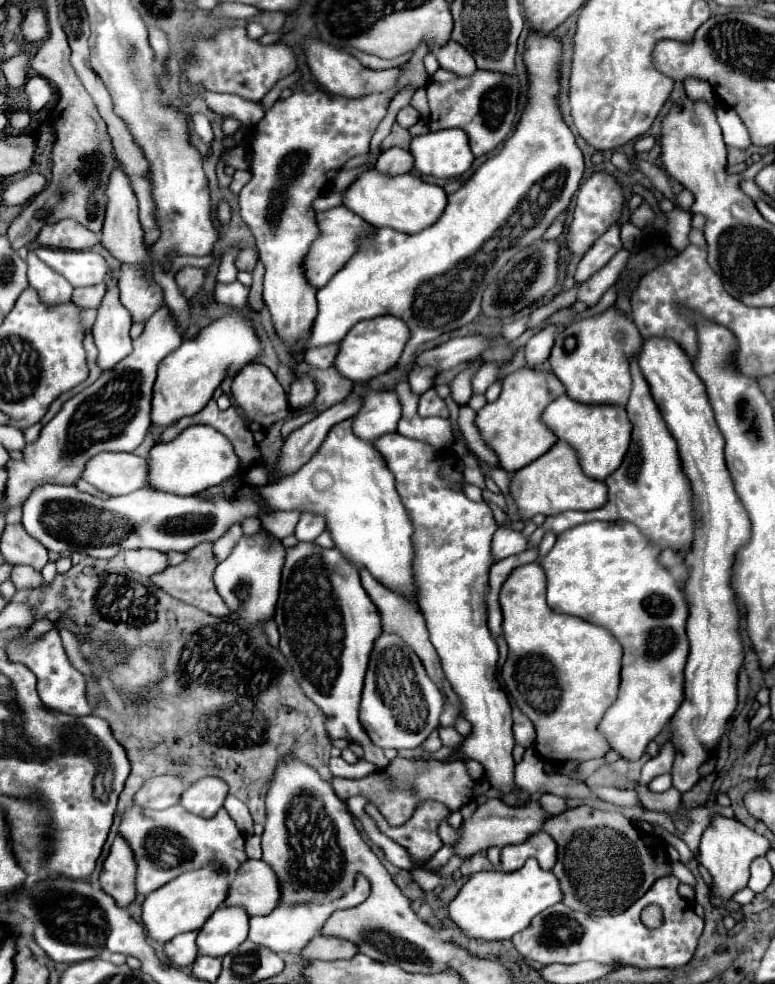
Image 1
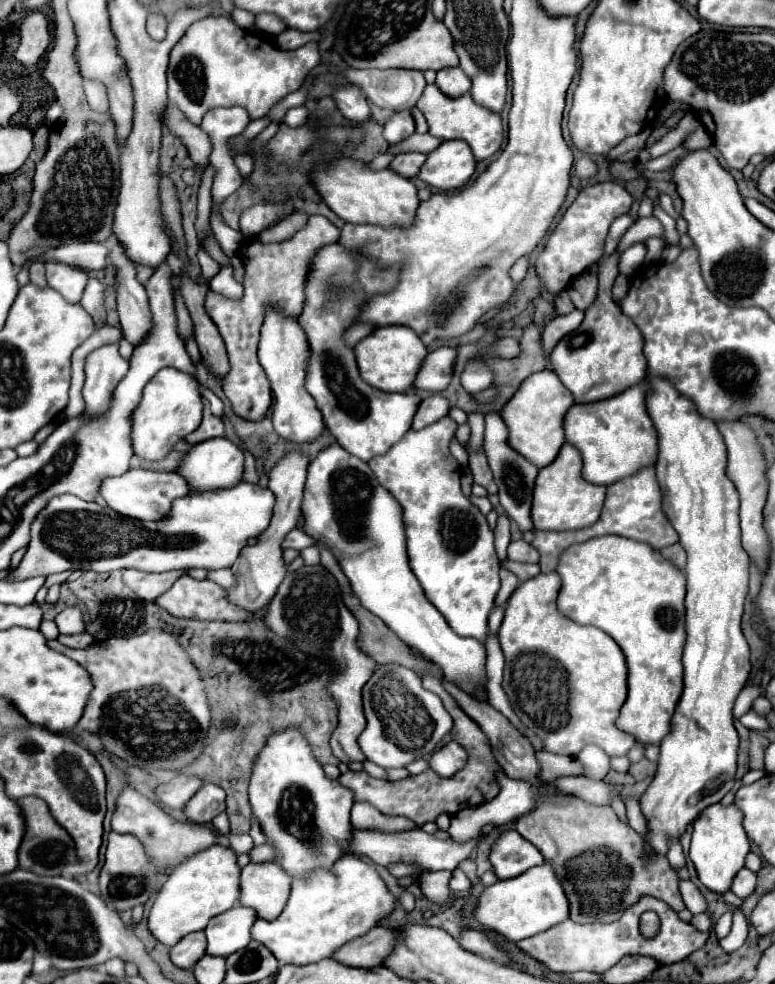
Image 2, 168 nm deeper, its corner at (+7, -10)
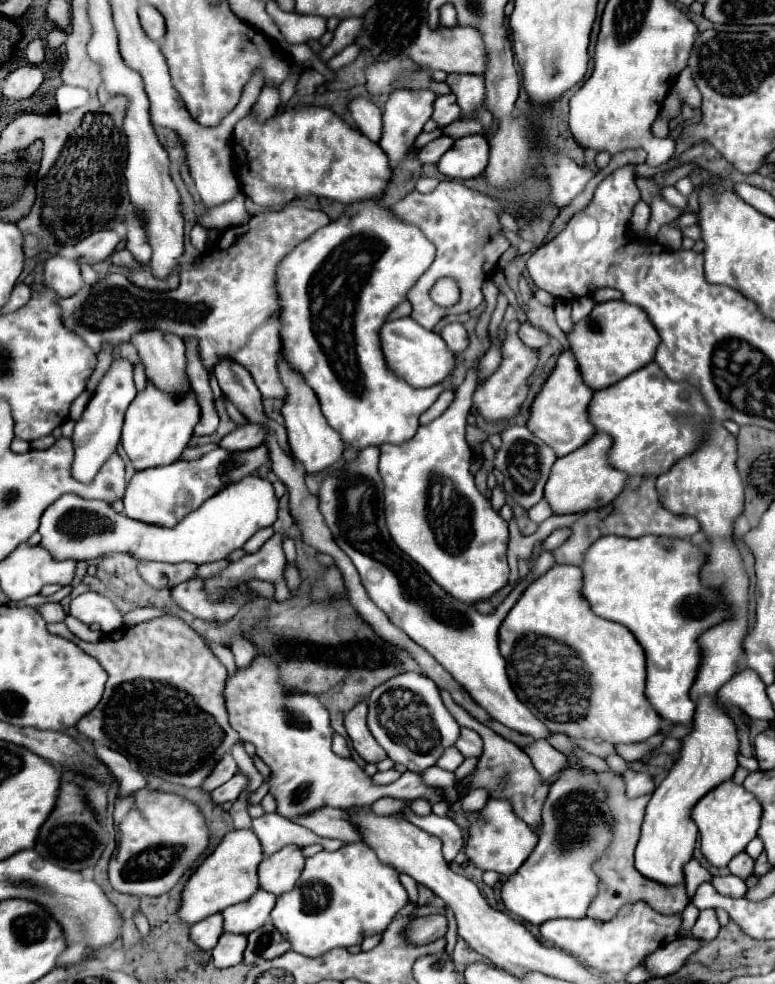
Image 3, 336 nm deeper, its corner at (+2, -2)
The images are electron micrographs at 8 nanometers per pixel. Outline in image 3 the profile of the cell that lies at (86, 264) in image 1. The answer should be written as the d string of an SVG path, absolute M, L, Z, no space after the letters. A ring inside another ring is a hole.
M49 256L45 260L45 286L55 290L57 296L73 296L83 288L83 278L79 264L75 260L67 260L63 256Z

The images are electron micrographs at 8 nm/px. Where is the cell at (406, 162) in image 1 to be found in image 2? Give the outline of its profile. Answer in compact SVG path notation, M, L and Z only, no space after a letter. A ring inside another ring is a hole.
M410 152L410 154L398 154L394 156L394 160L390 162L390 170L404 176L404 178L414 178L420 170L420 166L424 164L426 154L418 154L418 152Z

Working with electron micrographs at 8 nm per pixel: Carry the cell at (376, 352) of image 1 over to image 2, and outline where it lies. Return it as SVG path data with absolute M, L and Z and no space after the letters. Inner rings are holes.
M380 326L354 346L354 356L362 380L384 392L404 392L410 388L416 376L416 368L420 368L420 360L424 360L426 354L428 350L420 344L416 332L404 326Z

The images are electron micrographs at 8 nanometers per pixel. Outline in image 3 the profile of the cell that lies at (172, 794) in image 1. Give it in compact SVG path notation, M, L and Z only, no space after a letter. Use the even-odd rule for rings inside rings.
M229 754L229 756L225 756L225 758L217 764L217 768L213 770L213 776L209 776L209 780L205 780L203 790L211 792L211 790L215 790L215 788L223 786L227 780L231 780L231 778L237 774L237 770L239 770L239 766L237 766L235 758L233 758L231 754Z

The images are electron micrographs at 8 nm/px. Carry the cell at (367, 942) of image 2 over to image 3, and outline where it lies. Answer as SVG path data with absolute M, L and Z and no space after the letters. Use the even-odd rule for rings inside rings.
M423 916L415 918L407 928L407 940L413 944L429 944L437 938L443 938L447 932L447 918L439 916Z

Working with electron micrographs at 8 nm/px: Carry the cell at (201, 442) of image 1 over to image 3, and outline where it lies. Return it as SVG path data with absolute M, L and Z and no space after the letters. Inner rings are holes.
M245 424L237 426L231 434L221 440L221 448L229 450L249 450L253 446L261 446L267 438L267 430L261 424Z

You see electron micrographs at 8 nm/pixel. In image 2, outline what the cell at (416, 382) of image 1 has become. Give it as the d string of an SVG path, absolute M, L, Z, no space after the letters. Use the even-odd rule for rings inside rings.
M436 348L430 352L424 360L422 366L416 374L414 388L424 390L424 392L442 392L452 380L454 372L454 360L456 360L456 350L454 348Z

